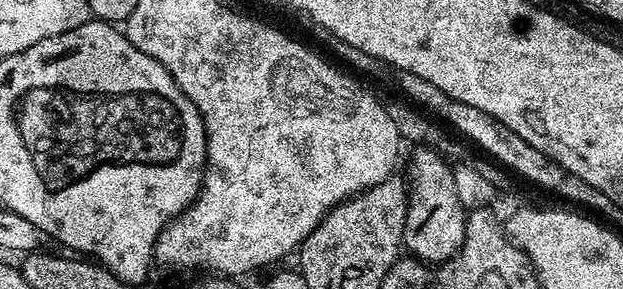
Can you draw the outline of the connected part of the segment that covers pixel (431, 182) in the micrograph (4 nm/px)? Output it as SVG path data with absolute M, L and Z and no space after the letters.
M423 145L417 146L408 163L408 175L406 182L410 188L408 192L408 212L406 213L406 225L404 226L404 247L407 248L415 258L428 265L439 265L447 263L462 249L466 237L466 225L468 217L466 208L459 200L455 189L454 177L449 160L440 152L432 150Z

